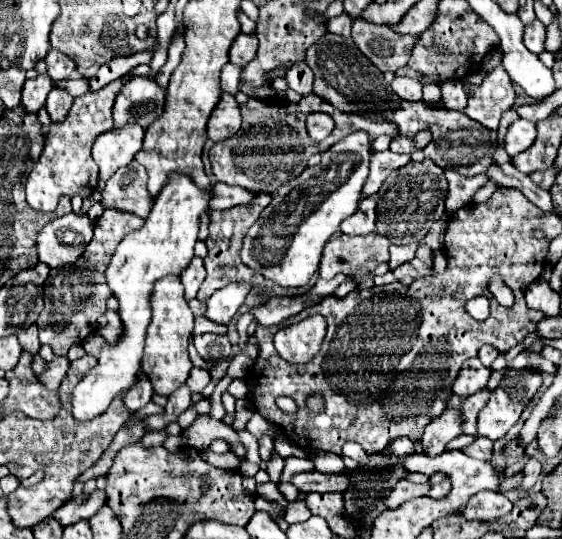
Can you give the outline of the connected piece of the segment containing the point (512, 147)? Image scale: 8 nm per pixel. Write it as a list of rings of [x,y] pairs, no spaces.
[[[517,119],[509,131],[507,131],[507,137],[505,137],[505,151],[513,157],[525,149],[529,149],[535,141],[535,135],[537,135],[537,129],[535,129],[535,123],[531,121],[525,121],[525,119]]]

